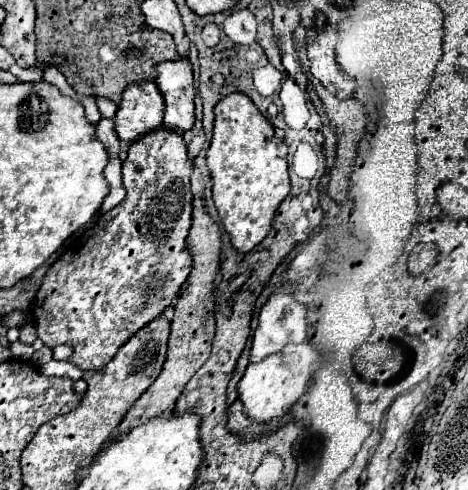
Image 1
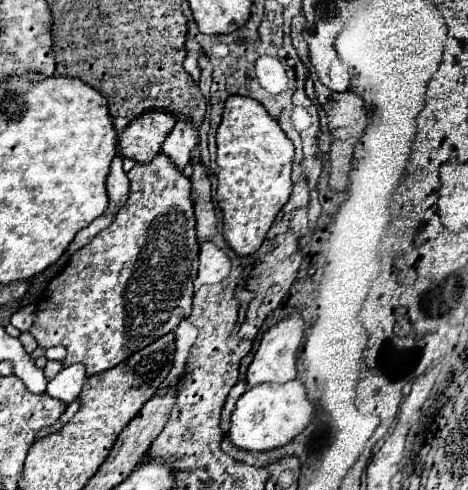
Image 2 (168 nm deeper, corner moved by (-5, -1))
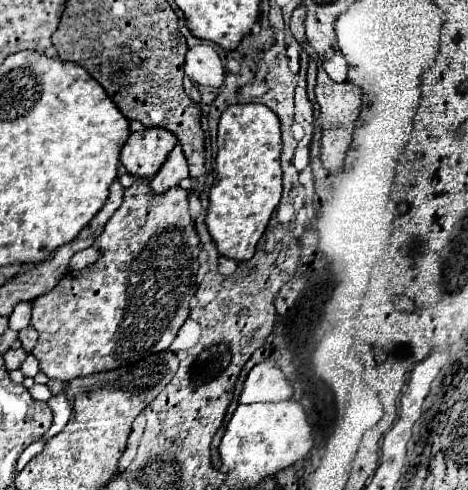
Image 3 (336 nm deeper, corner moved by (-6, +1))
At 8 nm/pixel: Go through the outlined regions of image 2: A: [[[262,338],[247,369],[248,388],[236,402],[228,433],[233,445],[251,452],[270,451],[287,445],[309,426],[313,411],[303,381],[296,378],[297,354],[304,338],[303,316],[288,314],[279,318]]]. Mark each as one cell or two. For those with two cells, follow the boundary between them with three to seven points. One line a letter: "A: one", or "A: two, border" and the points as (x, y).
A: two, border (295, 378), (293, 377), (284, 383), (266, 382), (255, 384), (248, 388)

